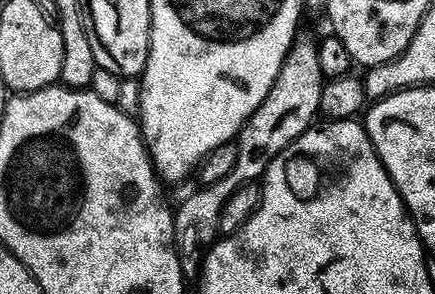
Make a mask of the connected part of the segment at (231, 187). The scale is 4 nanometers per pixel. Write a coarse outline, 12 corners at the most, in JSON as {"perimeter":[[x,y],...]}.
{"perimeter":[[296,43],[237,137],[229,178],[175,214],[175,246],[196,277],[227,203],[320,115],[319,45]]}

